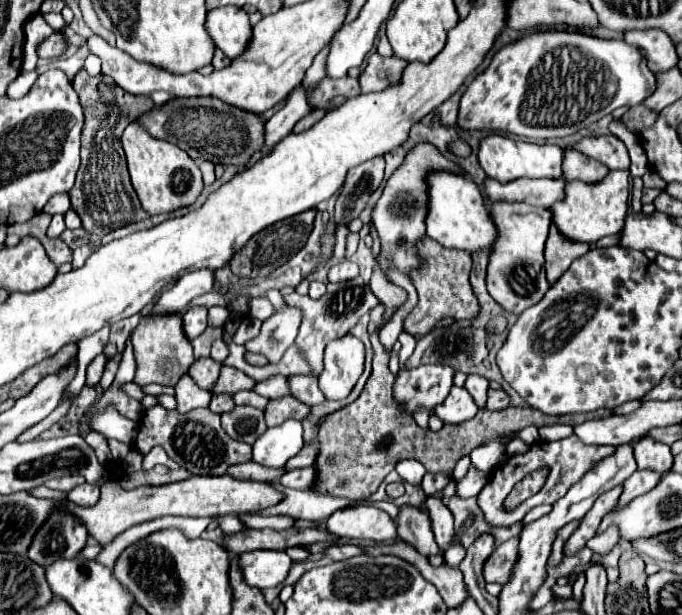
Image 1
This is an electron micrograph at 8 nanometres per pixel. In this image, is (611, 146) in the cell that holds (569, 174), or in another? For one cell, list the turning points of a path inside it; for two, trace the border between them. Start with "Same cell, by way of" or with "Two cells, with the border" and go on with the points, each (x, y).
Two cells, with the border (565, 148), (577, 150), (577, 153), (582, 153), (585, 157), (596, 159), (598, 162), (604, 164), (604, 166), (607, 166), (611, 171)

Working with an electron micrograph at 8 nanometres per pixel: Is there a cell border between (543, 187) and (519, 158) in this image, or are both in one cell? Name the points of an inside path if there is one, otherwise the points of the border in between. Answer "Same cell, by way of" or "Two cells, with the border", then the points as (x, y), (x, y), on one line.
Two cells, with the border (487, 178), (493, 178), (494, 180), (497, 180), (501, 183), (511, 182), (512, 180), (517, 180), (523, 177), (533, 179), (562, 178)

